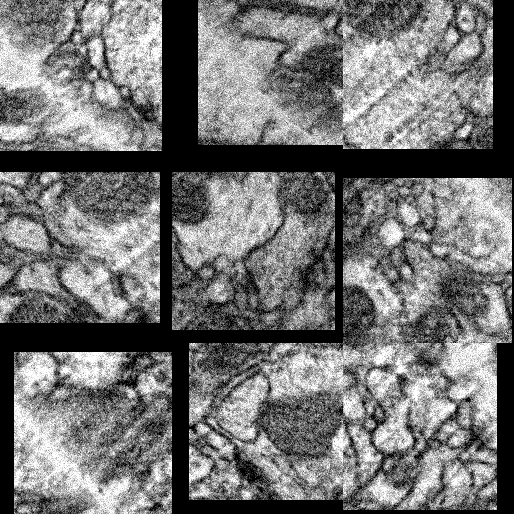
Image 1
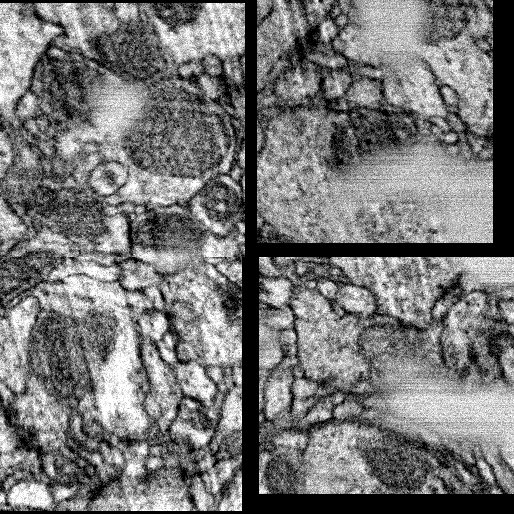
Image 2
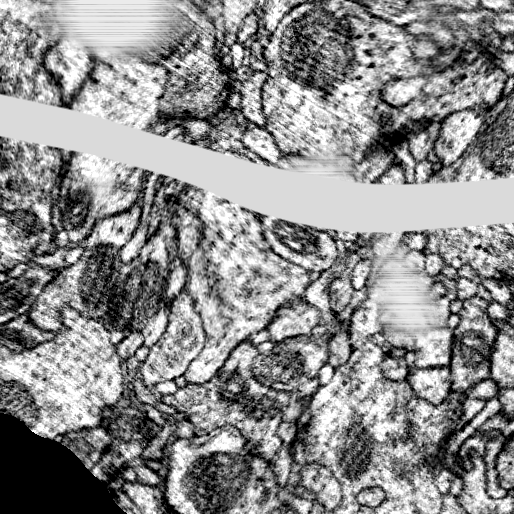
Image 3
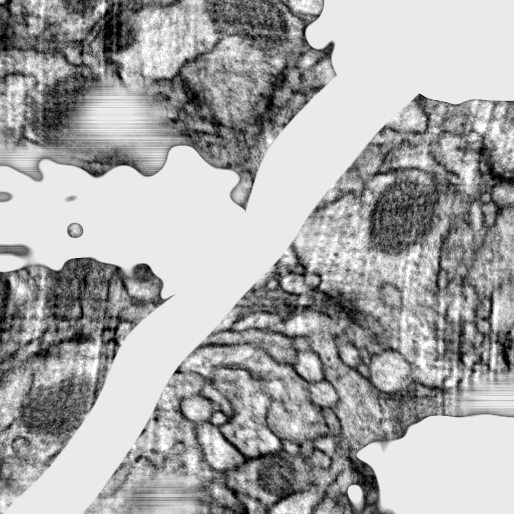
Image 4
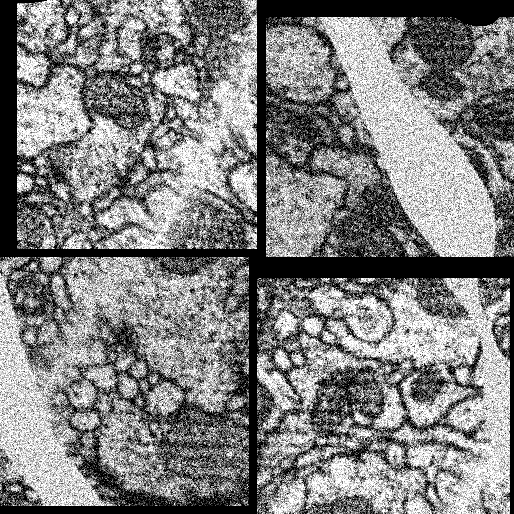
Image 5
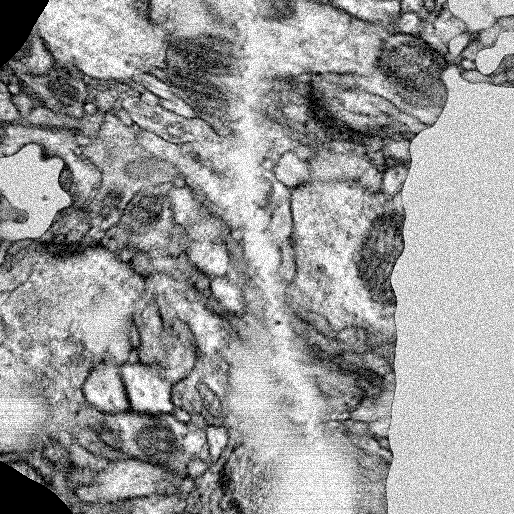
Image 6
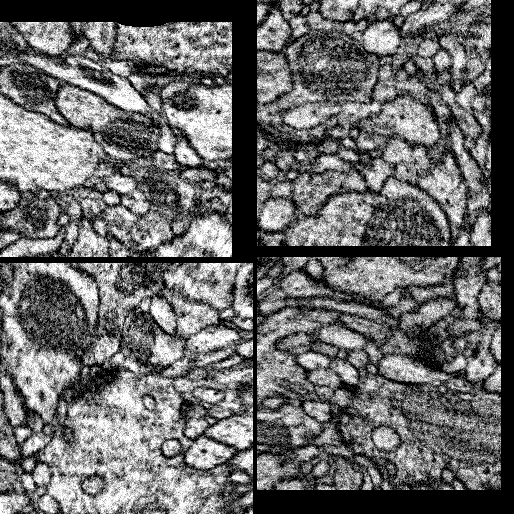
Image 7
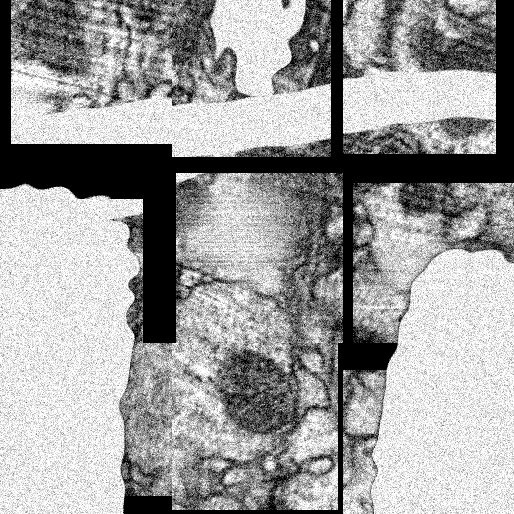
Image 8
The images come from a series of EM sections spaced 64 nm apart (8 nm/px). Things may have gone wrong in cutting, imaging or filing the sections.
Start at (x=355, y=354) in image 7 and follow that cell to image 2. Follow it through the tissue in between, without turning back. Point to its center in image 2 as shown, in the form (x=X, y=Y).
(x=329, y=289)

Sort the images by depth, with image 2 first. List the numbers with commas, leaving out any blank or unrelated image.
2, 8, 1, 5, 4, 3, 6, 7

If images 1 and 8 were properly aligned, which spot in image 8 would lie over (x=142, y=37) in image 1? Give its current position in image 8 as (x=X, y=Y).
(x=230, y=318)

